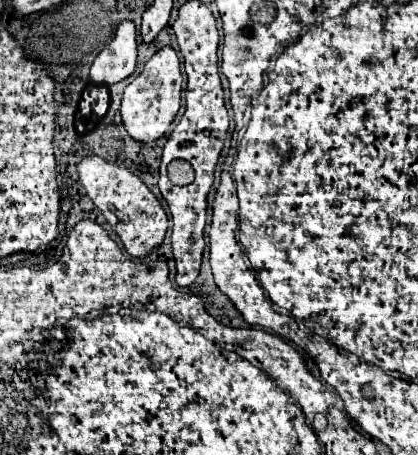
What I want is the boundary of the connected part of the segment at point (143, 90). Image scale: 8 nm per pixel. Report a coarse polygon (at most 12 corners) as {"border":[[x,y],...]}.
{"border":[[158,49],[122,95],[132,139],[168,133],[180,109],[176,51]]}

